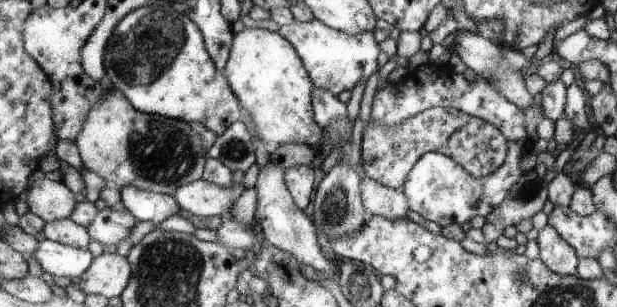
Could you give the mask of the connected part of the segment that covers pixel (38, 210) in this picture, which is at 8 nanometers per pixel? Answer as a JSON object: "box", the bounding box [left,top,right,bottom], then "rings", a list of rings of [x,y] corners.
{"box":[23,178,79,224],"rings":[[[46,178],[33,182],[29,192],[23,196],[29,211],[42,218],[46,224],[69,218],[79,199],[63,182],[53,182]]]}

